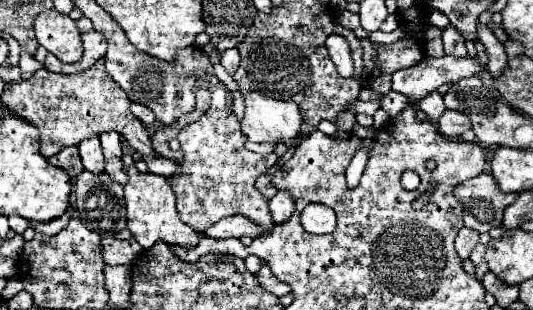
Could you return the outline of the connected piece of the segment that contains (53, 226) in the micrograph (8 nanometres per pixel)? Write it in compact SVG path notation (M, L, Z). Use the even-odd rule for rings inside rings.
M67 211L61 218L57 218L47 223L33 222L33 227L35 232L52 236L58 234L61 230L67 227L70 217L71 213Z

